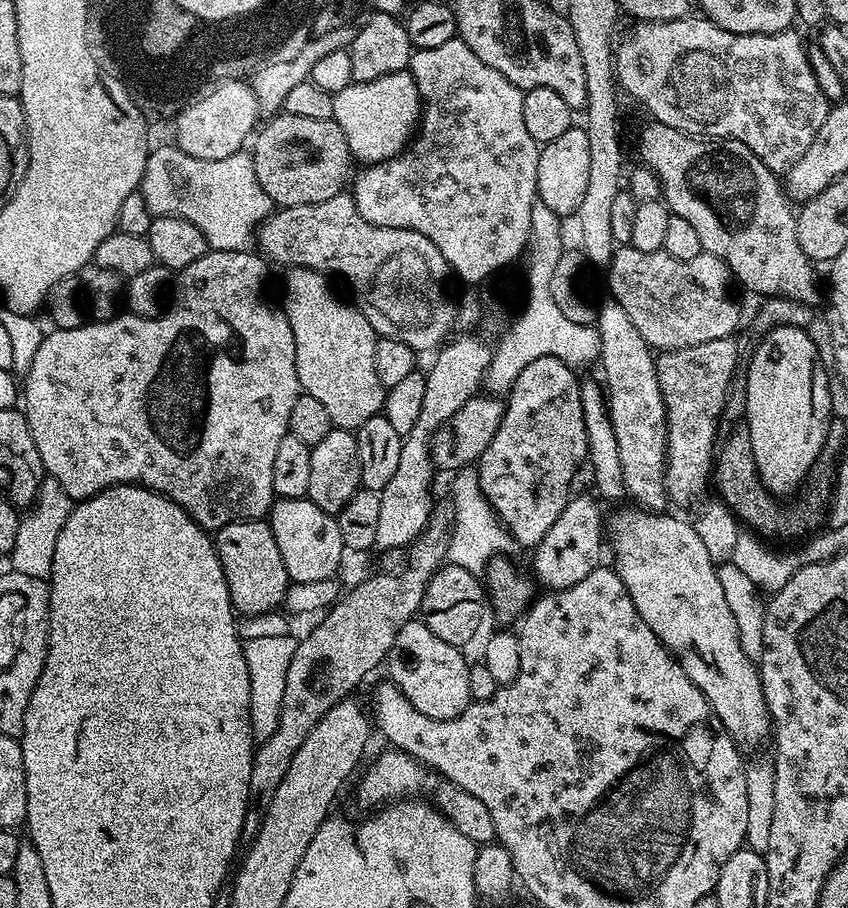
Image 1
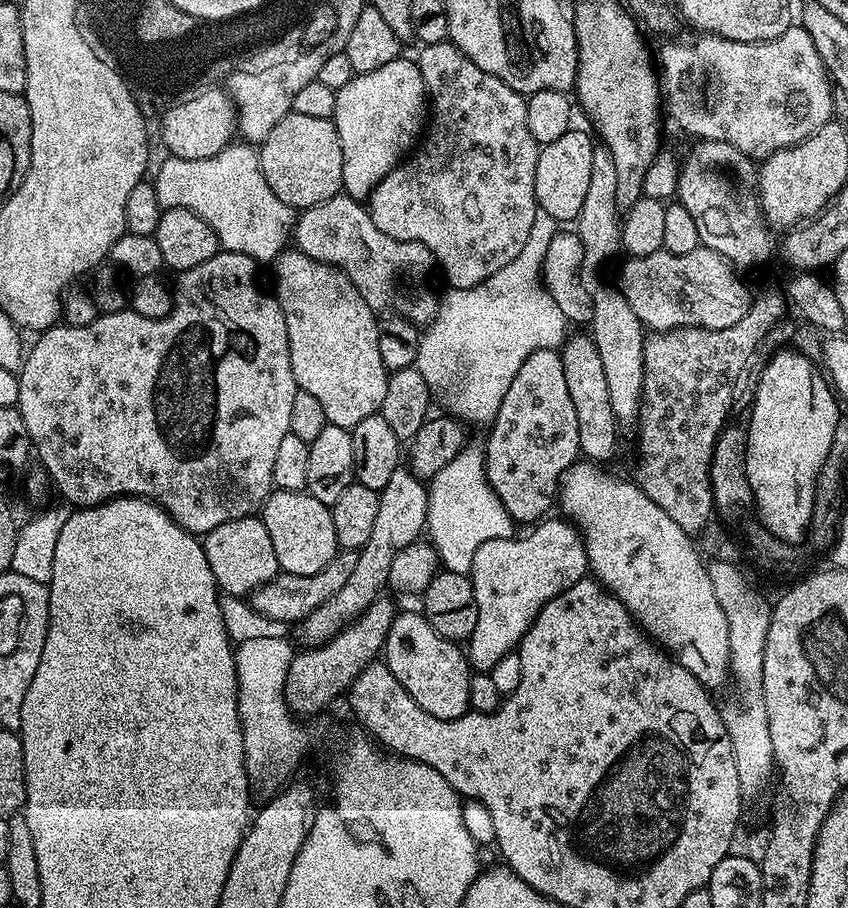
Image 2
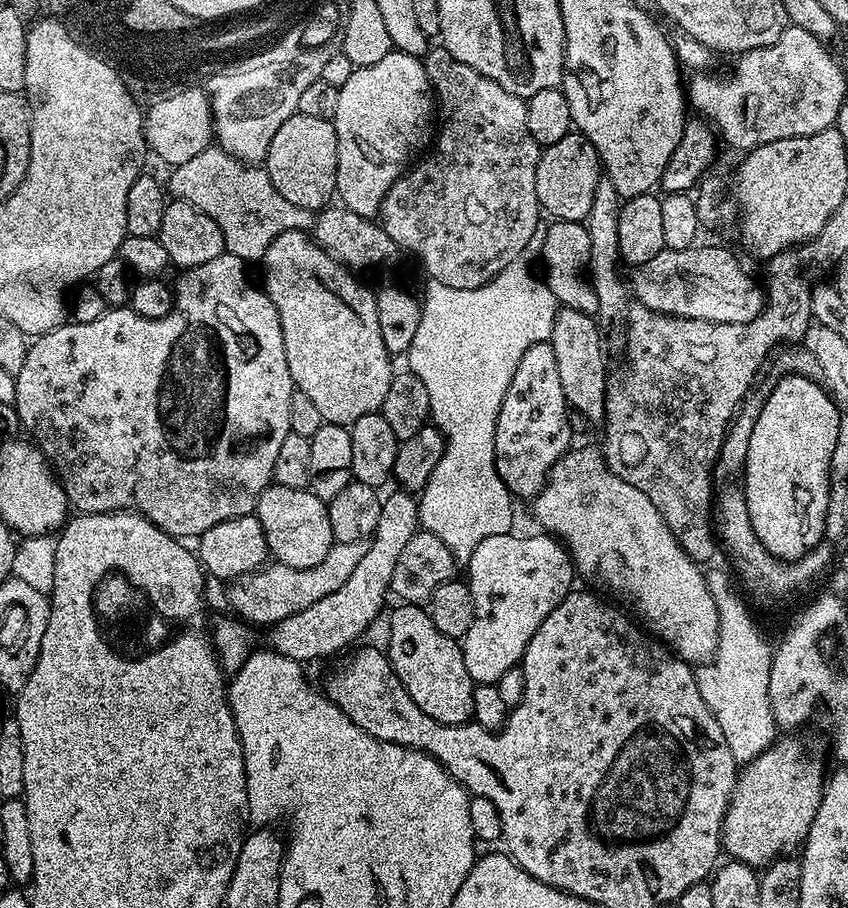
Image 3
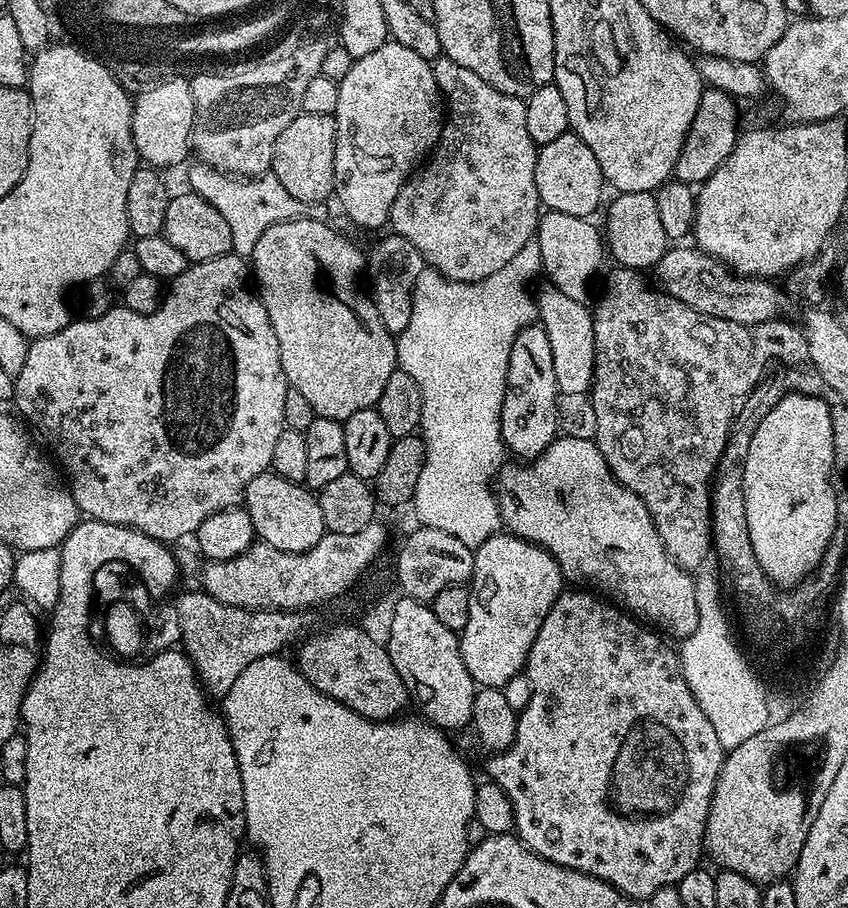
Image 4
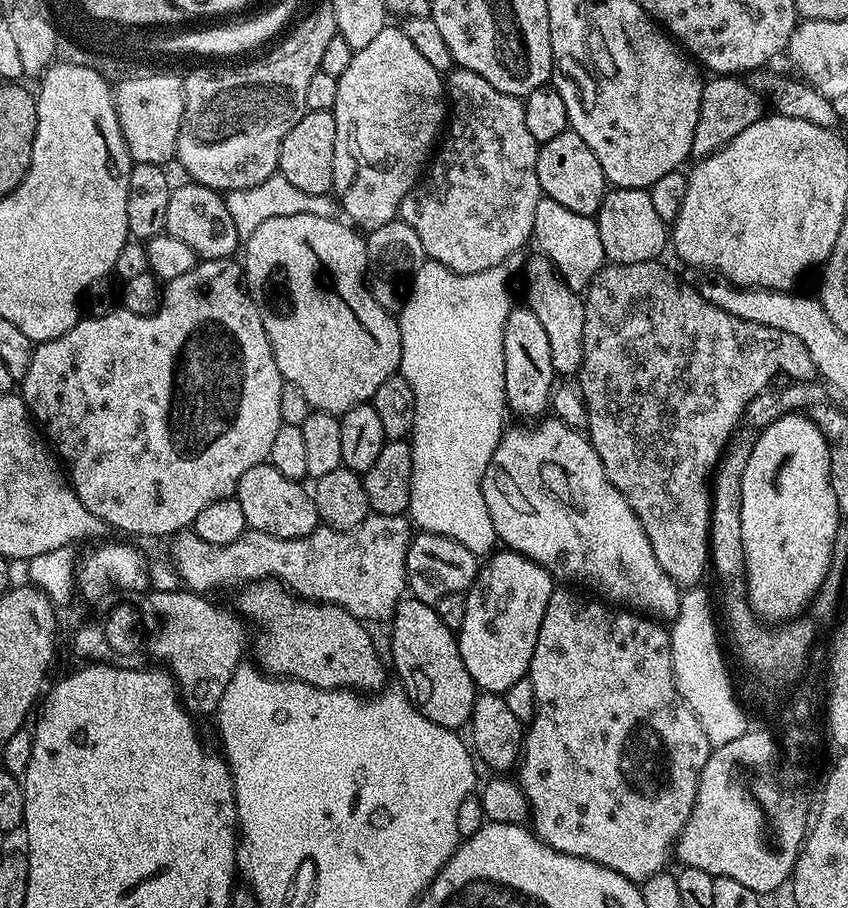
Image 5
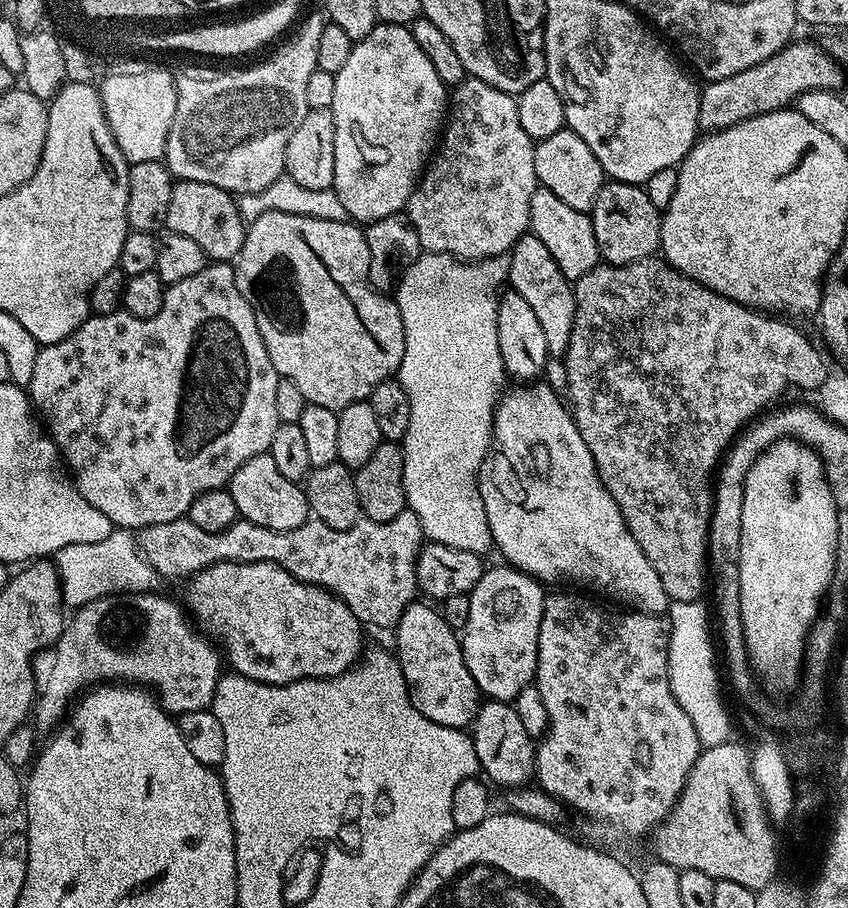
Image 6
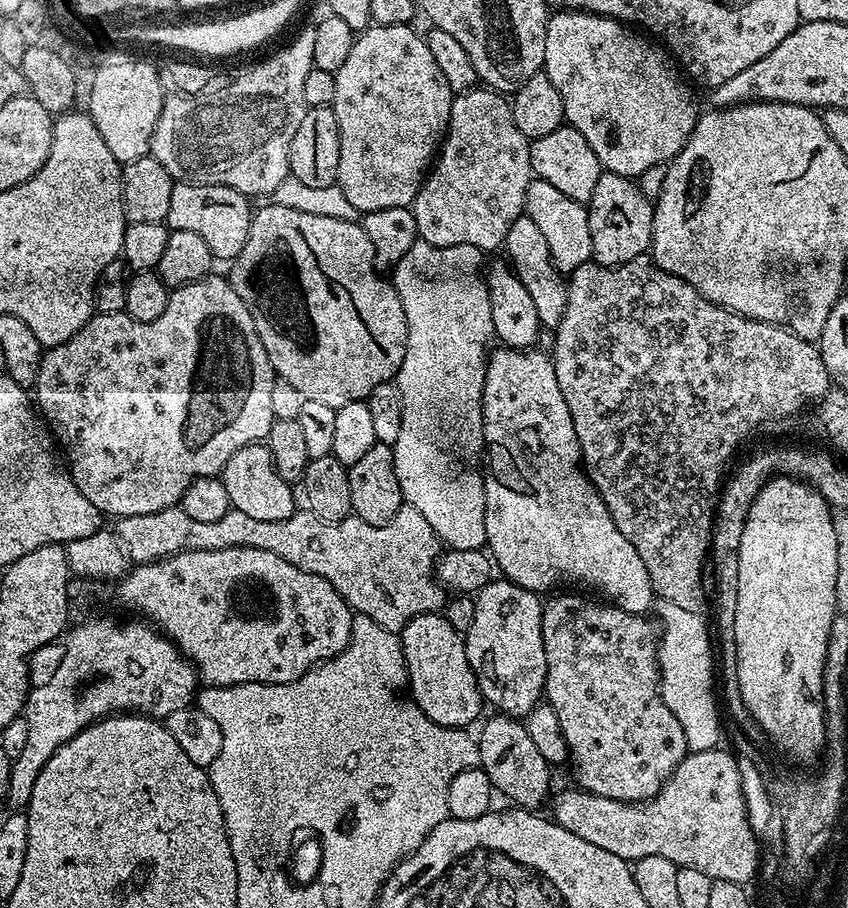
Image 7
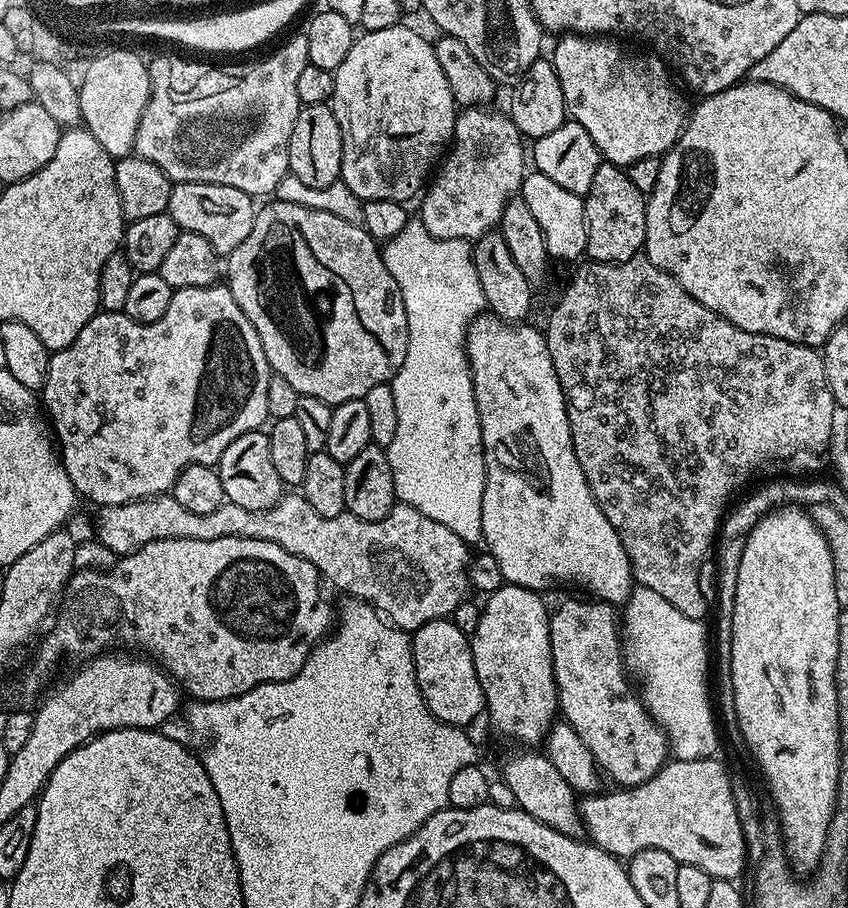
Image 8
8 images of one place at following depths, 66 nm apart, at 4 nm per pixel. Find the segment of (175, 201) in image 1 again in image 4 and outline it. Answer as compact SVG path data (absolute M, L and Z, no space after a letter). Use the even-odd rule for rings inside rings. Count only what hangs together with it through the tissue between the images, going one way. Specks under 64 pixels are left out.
M196 162L188 172L187 187L206 198L221 212L222 218L226 218L227 224L230 225L232 252L245 258L251 257L252 248L258 242L258 238L262 238L262 234L266 234L266 230L278 222L302 218L322 221L329 219L327 203L298 202L298 198L289 194L286 186L282 186L282 182L278 182L278 178L271 174L247 178L232 176L229 172L220 172L206 163Z

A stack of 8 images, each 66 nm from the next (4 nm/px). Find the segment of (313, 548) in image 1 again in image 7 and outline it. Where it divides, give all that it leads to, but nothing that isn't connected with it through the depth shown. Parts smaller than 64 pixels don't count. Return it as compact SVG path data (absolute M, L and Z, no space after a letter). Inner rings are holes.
M267 443L247 444L242 446L242 450L238 450L238 454L234 454L234 458L230 458L230 462L226 462L222 473L222 479L226 486L226 494L231 507L242 510L242 514L248 515L250 518L262 518L266 522L278 522L285 520L291 516L298 508L298 496L294 491L293 485L288 484L282 474L278 474L278 470L274 470L274 458L270 458L270 450Z

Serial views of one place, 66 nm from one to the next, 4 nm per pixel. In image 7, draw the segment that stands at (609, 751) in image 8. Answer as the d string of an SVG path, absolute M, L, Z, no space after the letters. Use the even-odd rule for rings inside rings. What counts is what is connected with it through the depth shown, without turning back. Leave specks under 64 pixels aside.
M584 594L576 595L580 596L554 597L549 604L547 601L543 605L544 613L542 614L542 642L546 650L544 696L562 726L562 734L568 743L570 765L572 764L572 772L576 775L577 782L575 781L575 783L583 791L593 792L602 798L629 802L650 800L658 794L658 790L662 790L662 786L670 778L670 774L674 774L678 762L682 762L682 758L689 753L686 734L682 730L682 725L679 724L678 718L674 718L674 714L670 714L670 706L666 706L666 702L660 696L660 634L657 621L655 619L647 620L649 617L644 614L613 608L607 602L589 598Z

